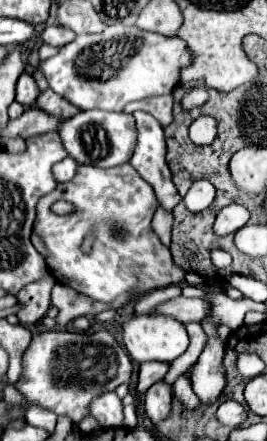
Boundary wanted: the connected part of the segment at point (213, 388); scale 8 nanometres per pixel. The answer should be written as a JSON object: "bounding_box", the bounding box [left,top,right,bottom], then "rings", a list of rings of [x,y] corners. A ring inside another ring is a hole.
{"bounding_box":[193,322,227,404],"rings":[[[209,322],[203,324],[205,332],[209,334],[209,342],[199,356],[199,362],[193,370],[193,392],[201,400],[201,404],[213,404],[219,400],[227,386],[227,376],[225,376],[225,344],[215,338],[217,328],[213,328]]]}

